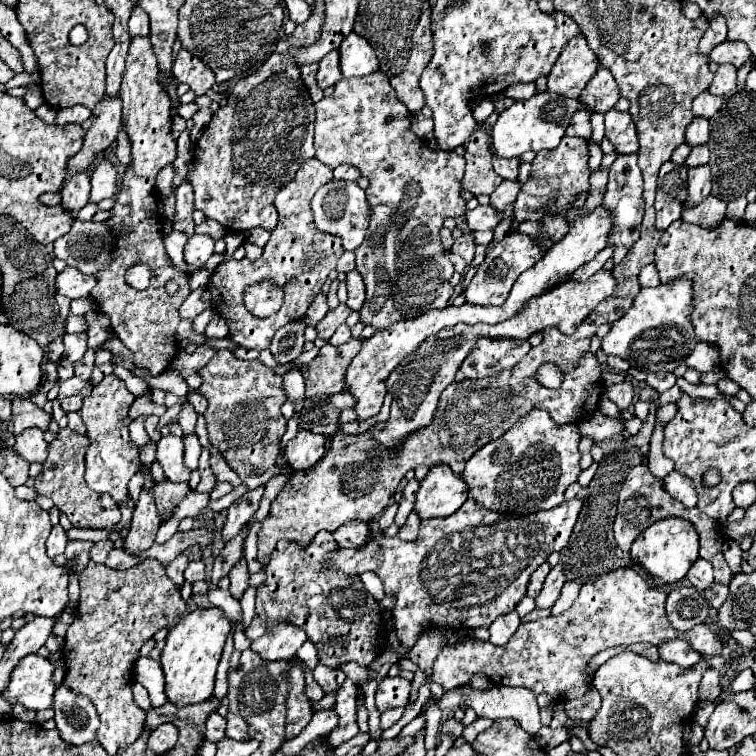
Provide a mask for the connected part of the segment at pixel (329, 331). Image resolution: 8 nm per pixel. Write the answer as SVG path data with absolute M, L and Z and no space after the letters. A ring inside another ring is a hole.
M339 305L337 309L329 311L329 313L317 323L317 327L315 327L315 329L317 329L317 337L329 341L331 335L335 333L335 329L337 329L341 323L345 323L345 319L349 317L349 313L351 313L351 309L349 309L347 305Z

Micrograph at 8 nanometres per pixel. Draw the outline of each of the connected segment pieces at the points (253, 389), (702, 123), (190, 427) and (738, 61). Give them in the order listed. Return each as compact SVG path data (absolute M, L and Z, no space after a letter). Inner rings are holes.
M219 349L211 363L199 373L203 383L197 391L209 403L203 413L209 443L223 453L227 465L239 475L239 479L255 475L257 469L271 469L277 461L281 437L287 427L287 419L281 415L281 405L287 401L281 387L281 377L265 367L259 359L237 359L229 349Z
M693 117L693 121L687 127L687 143L691 147L699 145L699 143L707 143L709 137L709 123L705 117Z
M191 403L183 405L183 411L179 413L177 421L179 421L181 429L183 429L183 437L195 435L195 423L197 423L197 413L195 413L195 409L191 407Z
M729 39L723 41L723 43L719 43L717 47L713 47L711 53L709 53L709 61L713 61L713 63L731 63L737 69L749 57L751 55L749 55L749 49L745 47L745 43L741 43L741 41L729 41Z

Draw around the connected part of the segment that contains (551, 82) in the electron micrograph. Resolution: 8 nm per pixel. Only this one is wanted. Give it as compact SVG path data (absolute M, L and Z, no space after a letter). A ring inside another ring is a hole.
M579 33L565 43L559 59L547 75L547 89L565 97L579 97L589 79L599 69L597 55L589 49L587 39Z

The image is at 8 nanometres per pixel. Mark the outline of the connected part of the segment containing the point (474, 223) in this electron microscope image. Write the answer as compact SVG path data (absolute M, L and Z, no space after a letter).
M479 205L477 209L467 211L463 227L467 229L467 233L473 231L485 231L485 229L495 229L499 223L497 219L497 211L491 205Z

